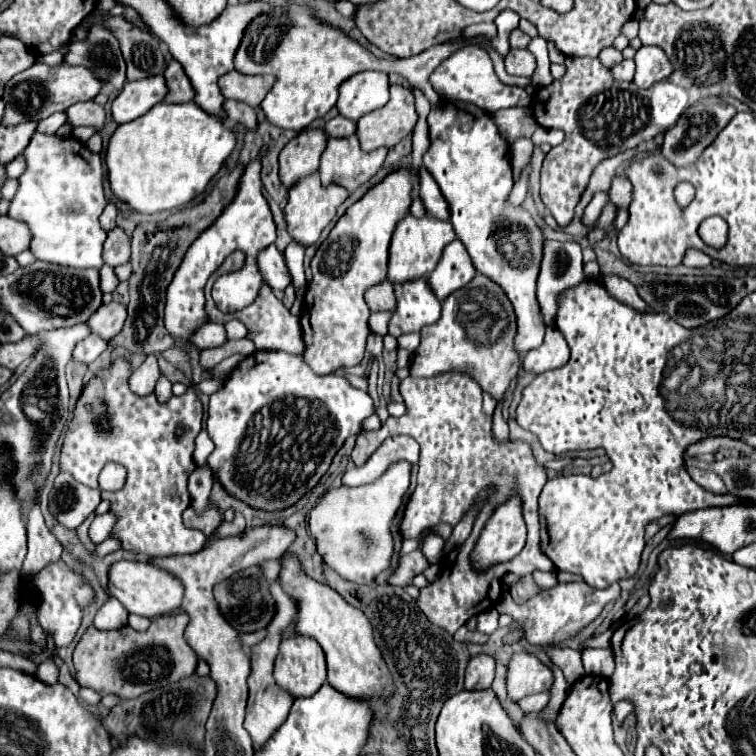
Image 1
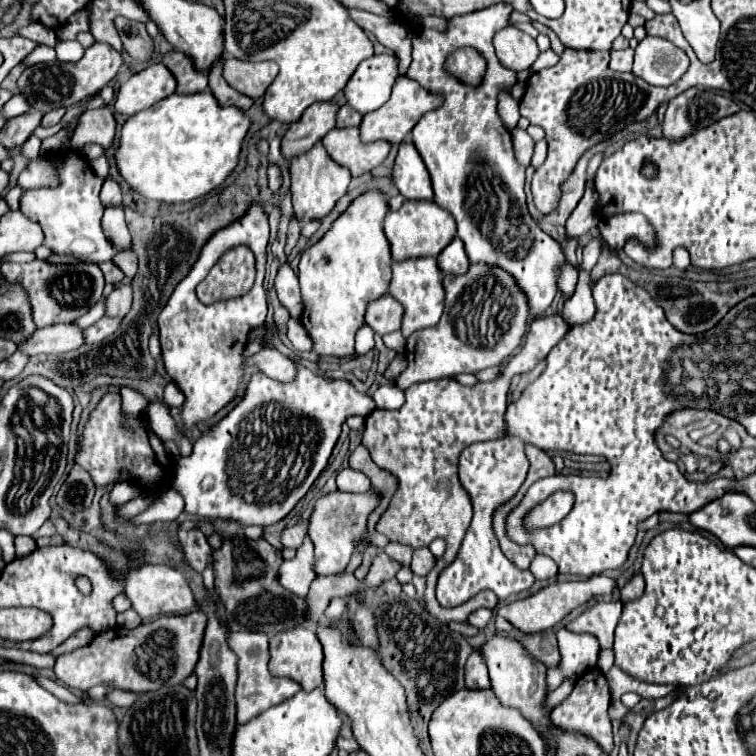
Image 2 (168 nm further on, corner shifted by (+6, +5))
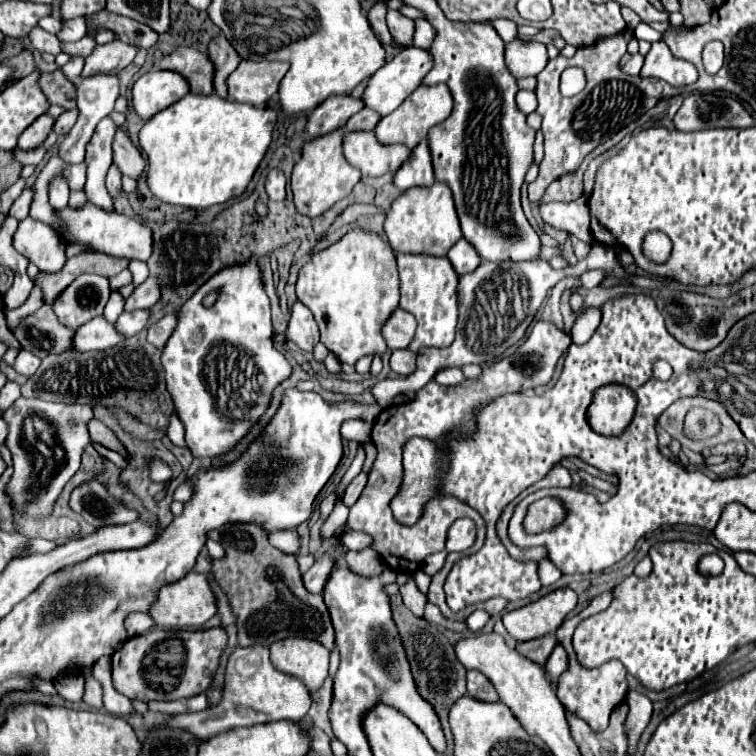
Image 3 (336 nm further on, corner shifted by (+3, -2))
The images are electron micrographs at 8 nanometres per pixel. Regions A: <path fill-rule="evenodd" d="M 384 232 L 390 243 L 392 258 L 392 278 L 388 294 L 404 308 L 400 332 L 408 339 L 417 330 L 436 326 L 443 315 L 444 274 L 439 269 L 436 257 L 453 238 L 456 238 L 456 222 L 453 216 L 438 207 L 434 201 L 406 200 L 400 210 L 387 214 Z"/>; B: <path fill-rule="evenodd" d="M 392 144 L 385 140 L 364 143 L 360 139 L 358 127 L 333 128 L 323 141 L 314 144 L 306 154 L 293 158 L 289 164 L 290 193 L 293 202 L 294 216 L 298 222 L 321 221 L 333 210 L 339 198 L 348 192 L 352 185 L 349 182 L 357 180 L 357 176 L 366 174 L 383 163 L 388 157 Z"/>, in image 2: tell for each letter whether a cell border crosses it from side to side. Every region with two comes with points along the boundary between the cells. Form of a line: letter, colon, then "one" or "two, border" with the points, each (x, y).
A: two, border (435, 257), (416, 257), (392, 263)
B: two, border (322, 141), (326, 153), (336, 163), (343, 166), (353, 180)

